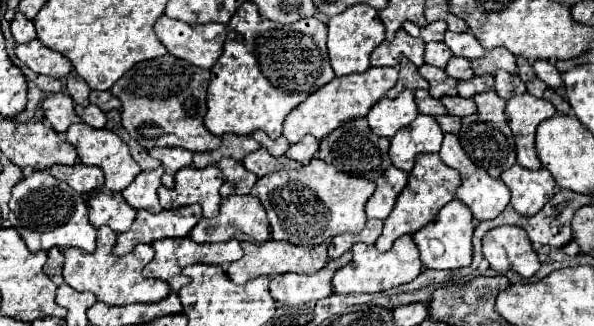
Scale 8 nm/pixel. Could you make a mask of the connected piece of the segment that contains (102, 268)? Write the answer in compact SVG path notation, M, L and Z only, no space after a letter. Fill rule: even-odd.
M103 225L97 229L97 247L93 253L83 249L65 249L65 261L63 261L63 279L69 287L75 291L91 291L97 301L107 305L129 305L129 303L155 303L159 299L165 299L171 289L165 281L159 279L145 279L141 275L141 269L153 259L153 247L151 245L137 245L131 253L123 257L115 257L111 253L111 247L115 245L115 231L111 227Z

